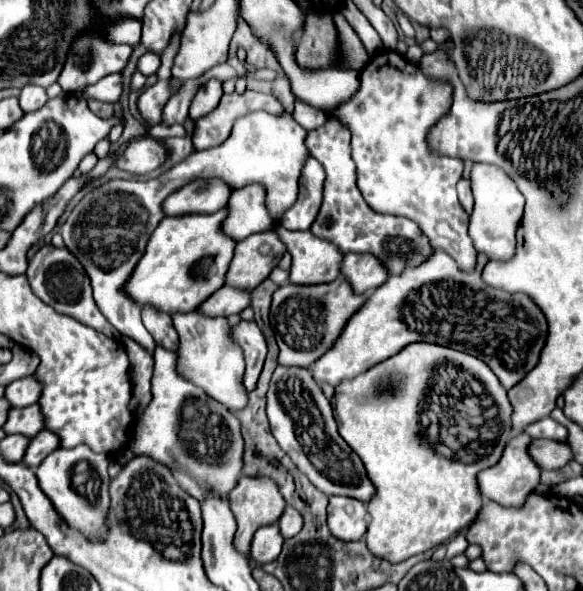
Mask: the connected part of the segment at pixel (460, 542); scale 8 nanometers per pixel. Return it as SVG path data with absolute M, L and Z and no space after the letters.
M460 531L454 539L450 539L450 541L448 541L448 553L446 553L446 557L448 557L448 559L452 559L452 557L456 557L456 555L464 553L464 551L466 551L466 547L468 547L466 535L464 535L464 531Z

